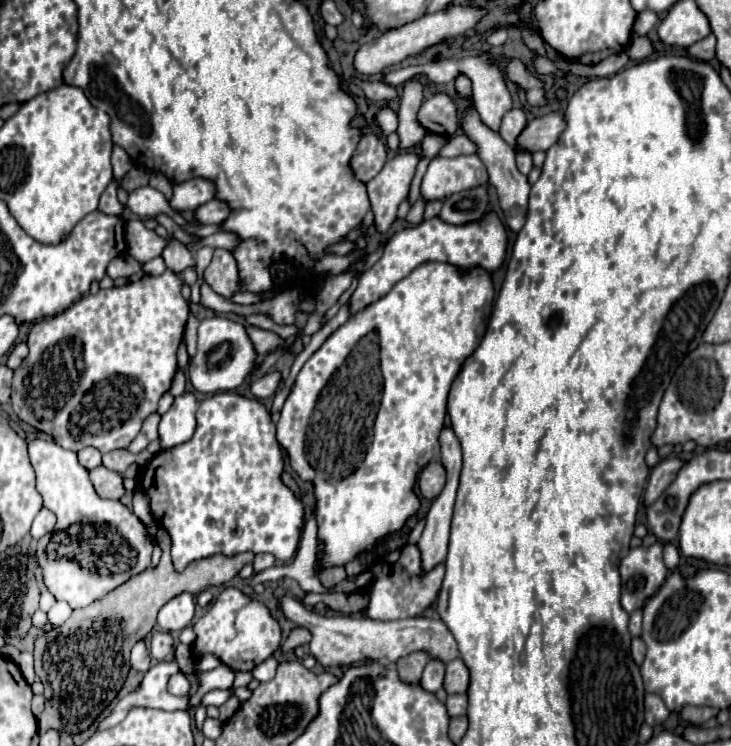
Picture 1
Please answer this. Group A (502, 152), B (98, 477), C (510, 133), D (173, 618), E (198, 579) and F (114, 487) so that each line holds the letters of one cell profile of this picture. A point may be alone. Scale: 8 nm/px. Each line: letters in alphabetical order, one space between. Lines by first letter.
A
B F
C
D
E

